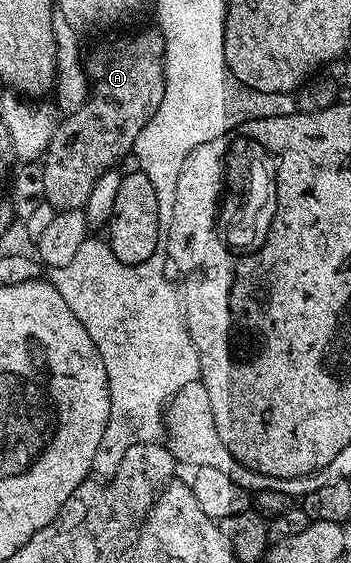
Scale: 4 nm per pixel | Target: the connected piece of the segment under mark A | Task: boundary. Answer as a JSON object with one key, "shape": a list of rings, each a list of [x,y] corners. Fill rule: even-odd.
{"shape":[[[159,30],[136,31],[133,35],[124,35],[113,43],[104,43],[86,55],[86,72],[90,84],[88,99],[76,111],[65,114],[64,120],[55,124],[49,145],[42,156],[39,186],[43,192],[43,202],[52,206],[53,212],[79,211],[94,189],[94,181],[102,173],[113,170],[124,158],[133,154],[138,133],[158,113],[164,96],[164,38]]]}

